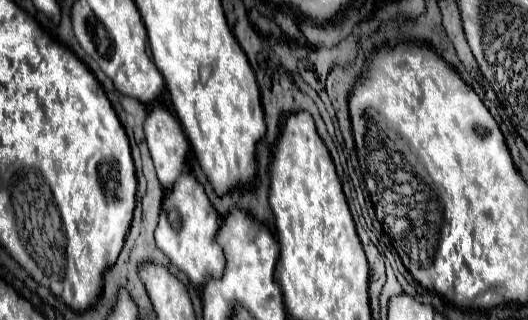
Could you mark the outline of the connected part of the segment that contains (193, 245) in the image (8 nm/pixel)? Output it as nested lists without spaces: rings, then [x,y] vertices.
[[[182,173],[176,185],[166,193],[160,209],[160,221],[154,231],[156,245],[162,253],[176,265],[180,271],[186,273],[194,287],[202,287],[206,279],[220,277],[224,273],[226,257],[220,245],[216,243],[216,233],[220,229],[220,217],[214,211],[212,203],[206,197],[204,187],[196,181],[192,173]]]

